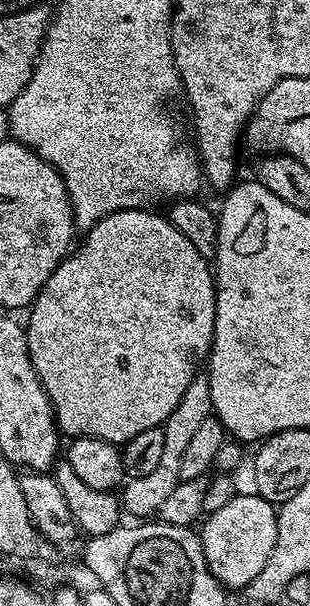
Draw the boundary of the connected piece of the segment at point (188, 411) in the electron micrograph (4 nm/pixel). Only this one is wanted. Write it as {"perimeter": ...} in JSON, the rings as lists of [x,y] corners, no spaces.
{"perimeter":[[[197,376],[185,388],[185,396],[181,396],[181,404],[173,408],[173,412],[163,423],[165,432],[165,445],[161,461],[157,464],[157,469],[148,472],[146,476],[127,478],[121,490],[121,510],[124,515],[132,514],[132,519],[147,520],[158,515],[161,504],[165,504],[165,499],[180,484],[179,473],[181,472],[181,459],[185,457],[187,445],[190,444],[197,428],[206,418],[212,417],[211,393],[209,392],[209,380],[205,376]]]}

